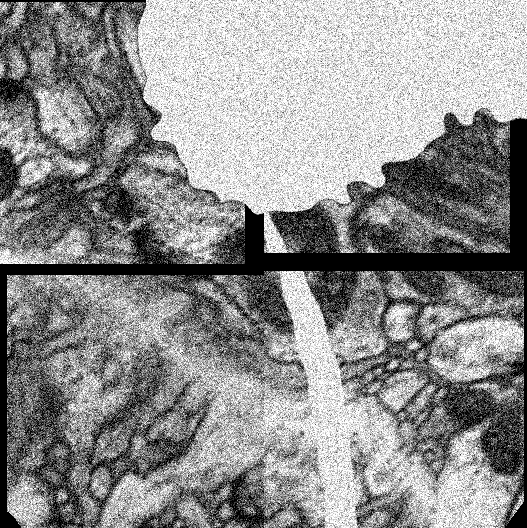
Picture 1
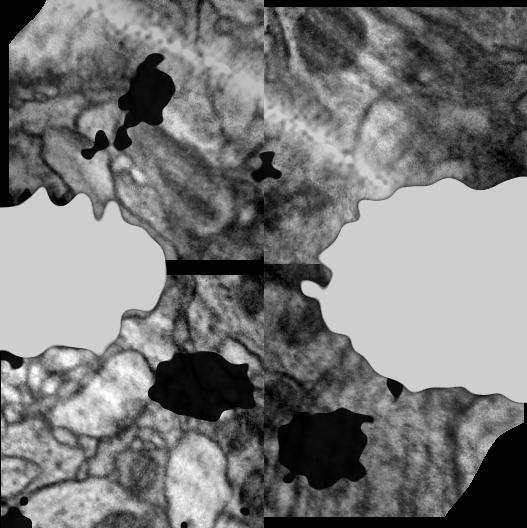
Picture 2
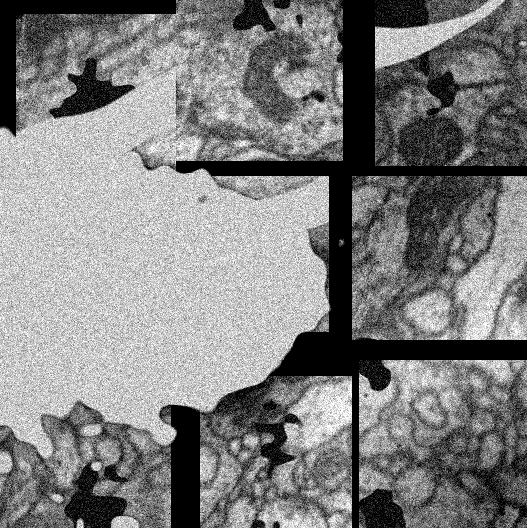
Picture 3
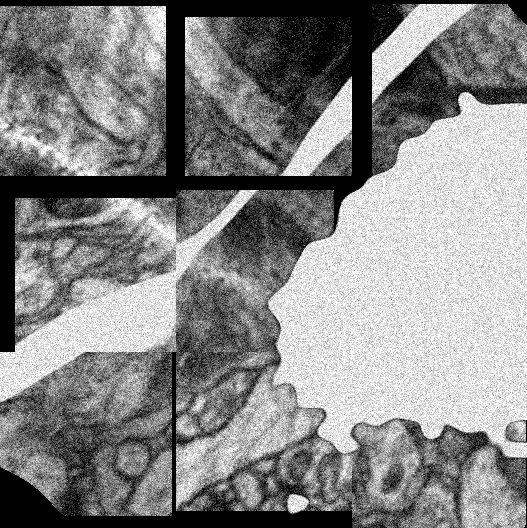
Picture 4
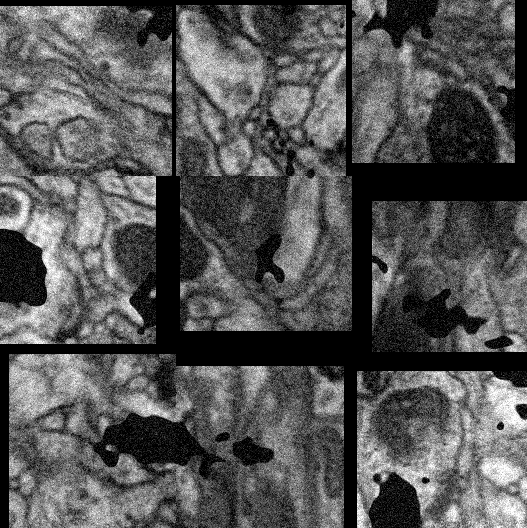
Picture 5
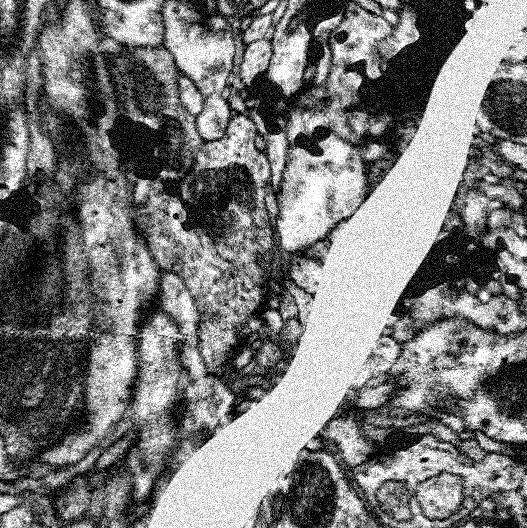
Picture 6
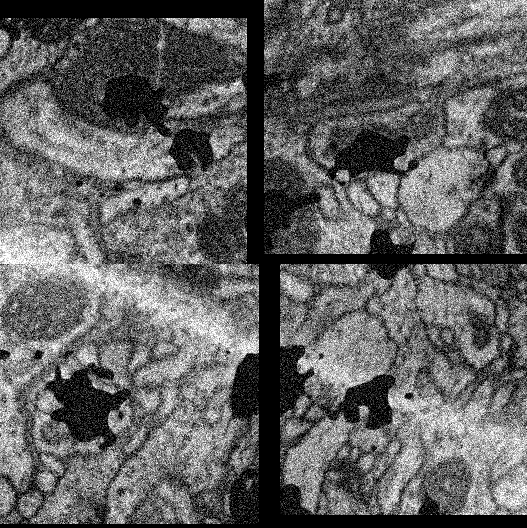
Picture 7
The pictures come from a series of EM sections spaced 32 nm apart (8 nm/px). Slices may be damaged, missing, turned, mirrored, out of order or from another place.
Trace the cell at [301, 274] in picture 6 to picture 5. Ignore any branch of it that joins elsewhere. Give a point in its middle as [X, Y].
[497, 468]

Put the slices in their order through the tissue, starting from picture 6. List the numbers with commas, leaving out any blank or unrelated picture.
6, 5, 1, 7, 4, 2, 3

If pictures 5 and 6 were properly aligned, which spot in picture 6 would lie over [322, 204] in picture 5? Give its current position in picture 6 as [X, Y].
[138, 380]

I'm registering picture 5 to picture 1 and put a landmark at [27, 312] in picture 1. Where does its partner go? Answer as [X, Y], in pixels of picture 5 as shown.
[51, 77]

